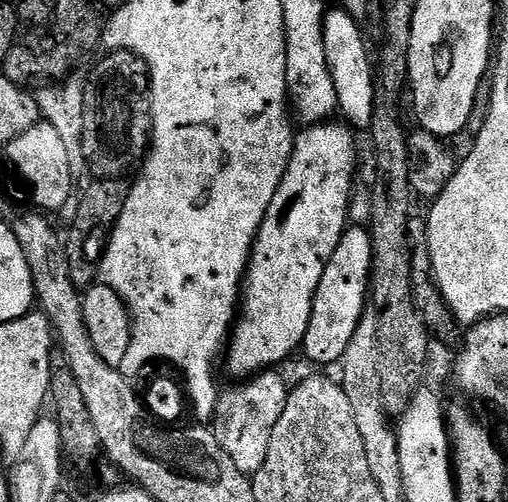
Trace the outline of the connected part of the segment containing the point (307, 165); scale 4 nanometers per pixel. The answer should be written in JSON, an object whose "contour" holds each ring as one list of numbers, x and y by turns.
{"contour":[[334,123,311,124,295,135,292,158,284,170,284,178,264,214,262,225,258,227,258,236,250,249,250,263,246,266,240,315,233,325,228,340,228,355,225,357,231,374,238,376,234,378,249,378,273,369,278,366,274,364,288,359,294,351,297,353,301,349,308,322,312,318,316,286,320,286,320,278,324,278,324,266,328,266,328,258,332,258,348,227,352,185,355,183,355,133,345,123]]}

